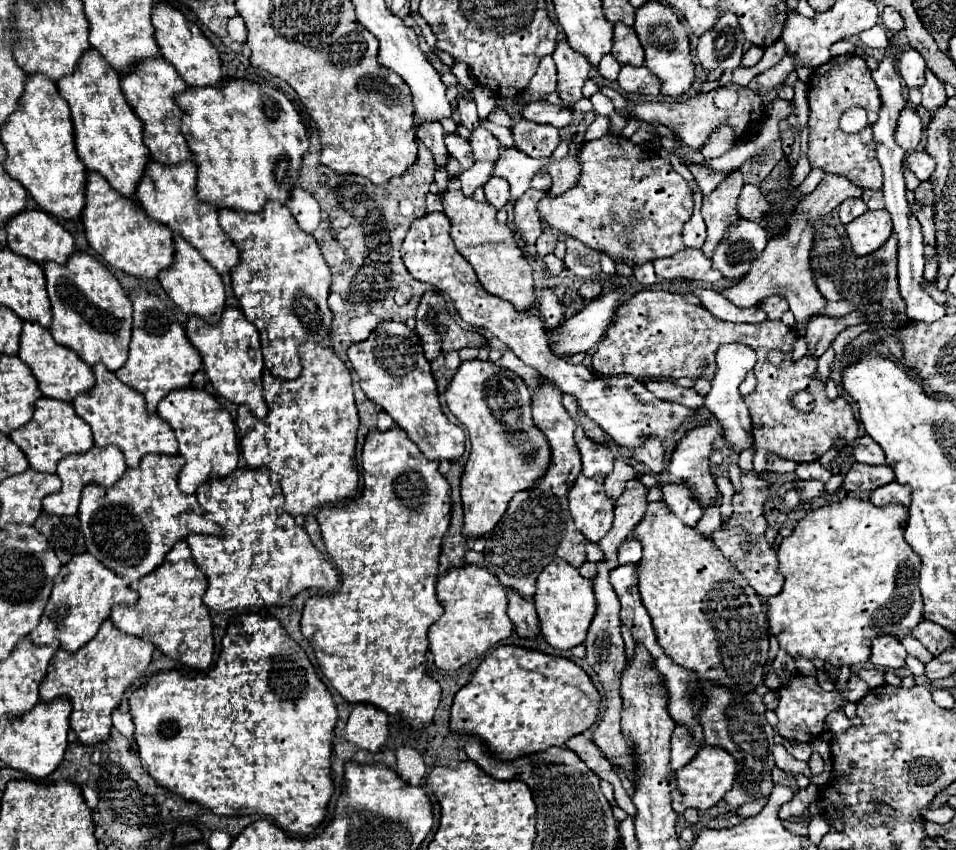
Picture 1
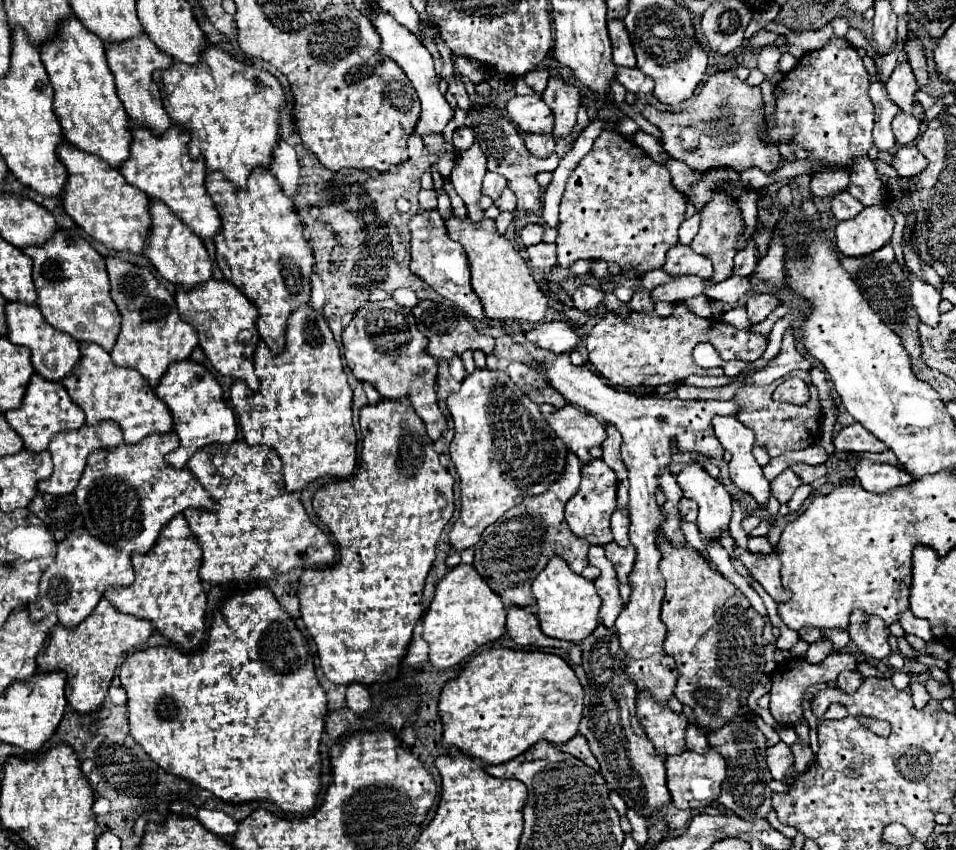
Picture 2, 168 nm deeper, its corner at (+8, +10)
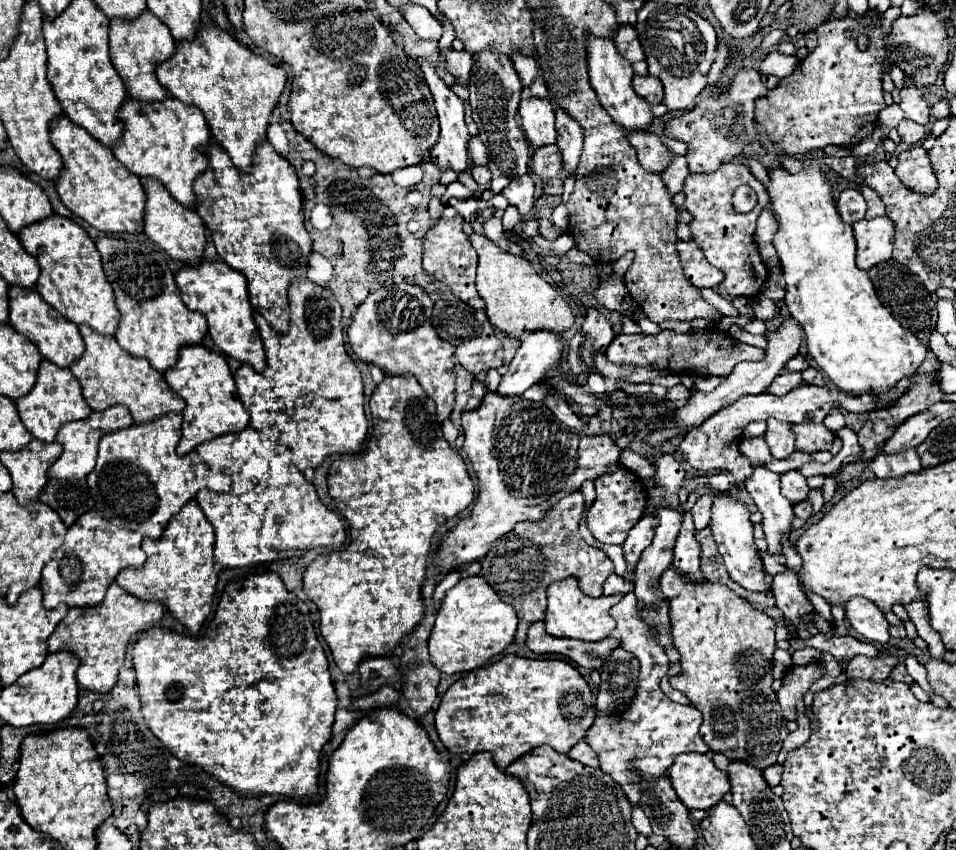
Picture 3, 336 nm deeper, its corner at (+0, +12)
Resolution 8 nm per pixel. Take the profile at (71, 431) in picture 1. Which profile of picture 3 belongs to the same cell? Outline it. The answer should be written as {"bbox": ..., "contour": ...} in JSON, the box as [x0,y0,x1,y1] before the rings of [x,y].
{"bbox":[15,360,91,442],"contour":[[[49,360],[41,362],[33,390],[29,394],[21,396],[19,400],[15,400],[15,404],[19,408],[19,416],[21,416],[21,422],[25,424],[25,428],[43,442],[53,442],[61,424],[65,424],[69,420],[87,418],[91,414],[91,408],[87,406],[87,402],[81,394],[79,380],[71,374],[69,368],[59,368],[57,364],[53,364]]]}

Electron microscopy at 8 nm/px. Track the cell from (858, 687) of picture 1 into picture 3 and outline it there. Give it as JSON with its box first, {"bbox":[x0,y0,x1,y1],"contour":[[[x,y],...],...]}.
{"bbox":[777,662,823,720],"contour":[[[819,662],[807,664],[807,666],[791,666],[785,676],[783,684],[777,692],[777,700],[783,708],[785,720],[797,720],[795,704],[803,700],[805,692],[811,688],[813,682],[817,682],[823,676],[823,666]]]}

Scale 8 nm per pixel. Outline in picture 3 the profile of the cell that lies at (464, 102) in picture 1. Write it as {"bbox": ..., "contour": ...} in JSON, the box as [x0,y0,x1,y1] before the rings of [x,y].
{"bbox":[443,48,473,84],"contour":[[[453,48],[445,50],[443,54],[445,54],[445,58],[443,58],[445,60],[445,68],[457,78],[459,84],[465,84],[469,80],[469,72],[471,72],[471,64],[473,64],[471,54],[465,52],[465,50],[457,52]]]}

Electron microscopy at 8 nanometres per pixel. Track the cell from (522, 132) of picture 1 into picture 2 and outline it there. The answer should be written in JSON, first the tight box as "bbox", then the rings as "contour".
{"bbox":[523,132,555,158],"contour":[[[525,132],[523,142],[525,142],[525,148],[537,158],[547,158],[555,148],[555,140],[551,134],[529,134],[529,132]]]}

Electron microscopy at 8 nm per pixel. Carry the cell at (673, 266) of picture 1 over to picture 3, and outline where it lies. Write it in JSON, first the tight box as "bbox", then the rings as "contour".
{"bbox":[677,240,723,288],"contour":[[[689,240],[689,242],[677,242],[677,250],[681,254],[681,266],[685,270],[685,276],[691,280],[697,288],[715,288],[723,280],[723,272],[717,270],[707,262],[701,248]]]}

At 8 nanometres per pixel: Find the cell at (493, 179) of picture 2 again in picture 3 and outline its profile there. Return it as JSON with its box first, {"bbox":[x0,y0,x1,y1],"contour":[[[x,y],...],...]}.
{"bbox":[501,174,535,216],"contour":[[[525,174],[521,178],[515,178],[501,194],[509,200],[511,206],[517,206],[521,216],[527,216],[529,210],[533,208],[533,202],[535,202],[533,192],[535,192],[533,180],[531,180],[529,174]]]}

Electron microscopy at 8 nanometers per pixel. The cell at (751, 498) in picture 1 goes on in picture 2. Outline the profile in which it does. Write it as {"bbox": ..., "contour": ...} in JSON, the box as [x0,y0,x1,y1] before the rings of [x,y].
{"bbox":[733,544,789,602],"contour":[[[735,544],[733,556],[739,562],[743,562],[743,566],[751,572],[751,576],[765,588],[765,592],[769,592],[773,596],[775,602],[783,602],[789,598],[787,590],[783,590],[783,586],[781,586],[781,578],[779,578],[781,566],[779,566],[779,560],[775,558],[775,554],[755,554],[755,552],[749,552]]]}

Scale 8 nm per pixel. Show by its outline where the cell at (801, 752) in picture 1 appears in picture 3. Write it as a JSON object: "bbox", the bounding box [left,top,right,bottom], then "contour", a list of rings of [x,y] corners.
{"bbox":[763,764,783,788],"contour":[[[773,764],[771,768],[765,768],[763,770],[763,778],[773,788],[773,786],[777,786],[781,782],[781,772],[783,772],[783,768],[779,764]]]}

